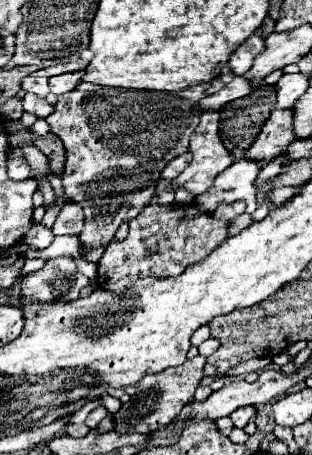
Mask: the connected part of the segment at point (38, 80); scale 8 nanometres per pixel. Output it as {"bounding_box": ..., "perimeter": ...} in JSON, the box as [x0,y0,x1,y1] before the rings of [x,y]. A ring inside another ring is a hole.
{"bounding_box":[21,77,49,99],"perimeter":[[[27,77],[27,79],[23,79],[21,89],[23,89],[25,93],[35,93],[37,97],[45,99],[49,94],[48,82],[49,79],[47,79],[47,77]]]}

